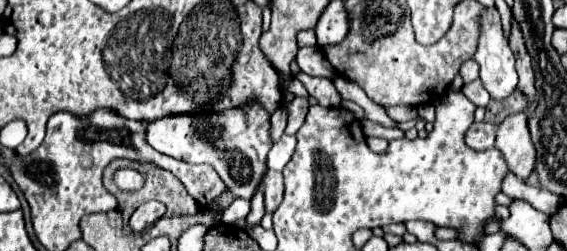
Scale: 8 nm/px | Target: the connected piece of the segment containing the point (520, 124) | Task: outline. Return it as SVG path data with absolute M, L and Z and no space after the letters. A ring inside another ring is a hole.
M523 112L511 114L499 124L495 148L503 154L509 170L517 178L527 180L529 174L535 170L537 154L529 136L527 116Z

